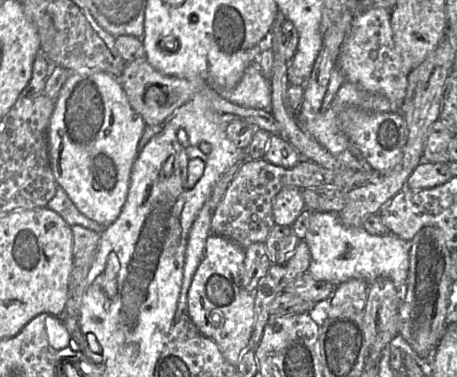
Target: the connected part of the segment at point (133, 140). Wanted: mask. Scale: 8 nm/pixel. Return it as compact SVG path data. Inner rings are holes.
M100 71L70 72L55 100L48 129L49 157L57 186L64 189L87 218L108 227L120 215L126 202L138 144L146 124L130 106L118 78Z

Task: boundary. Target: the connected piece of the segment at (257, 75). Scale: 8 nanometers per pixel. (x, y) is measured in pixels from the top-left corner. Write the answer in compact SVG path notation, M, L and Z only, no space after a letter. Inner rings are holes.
M257 64L250 65L239 84L230 91L217 91L224 99L242 107L270 110L271 85Z

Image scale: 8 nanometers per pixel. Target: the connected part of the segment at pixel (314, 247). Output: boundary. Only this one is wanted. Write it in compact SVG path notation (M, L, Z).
M311 212L309 229L304 240L311 253L308 273L317 280L338 286L352 278L363 279L371 283L376 278L387 277L393 281L399 291L407 286L412 240L404 240L394 234L372 235L362 227L347 227L339 220L337 213L329 212Z

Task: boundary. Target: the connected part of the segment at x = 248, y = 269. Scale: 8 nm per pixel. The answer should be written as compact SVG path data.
M265 243L251 244L245 249L245 255L241 285L245 290L255 292L260 280L267 275L272 264Z

